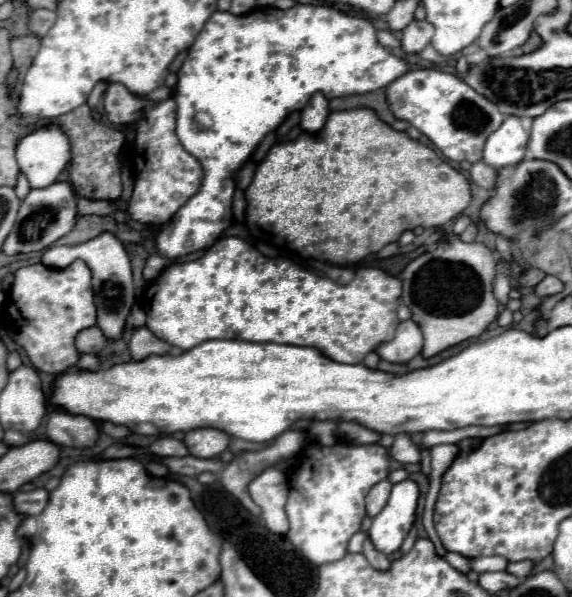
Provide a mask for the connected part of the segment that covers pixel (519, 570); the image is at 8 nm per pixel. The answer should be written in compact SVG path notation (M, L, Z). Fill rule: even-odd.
M518 561L518 563L508 563L506 571L508 571L508 573L512 573L512 575L516 575L516 577L520 577L520 579L524 579L524 577L530 573L532 565L534 565L534 561Z

